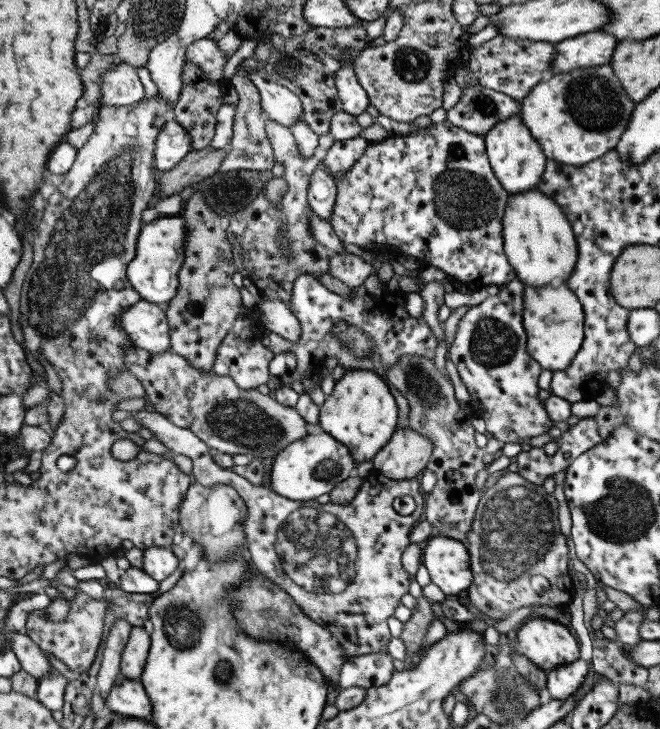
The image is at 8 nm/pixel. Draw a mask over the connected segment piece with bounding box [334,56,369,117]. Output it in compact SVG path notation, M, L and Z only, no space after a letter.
M345 56L341 61L341 68L335 72L334 86L342 105L342 112L357 117L365 112L369 102L366 92L355 80L351 66L353 66L353 62L349 60L349 56Z

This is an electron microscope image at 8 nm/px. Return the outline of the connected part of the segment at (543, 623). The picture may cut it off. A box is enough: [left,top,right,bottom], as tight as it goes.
[506,616,579,672]

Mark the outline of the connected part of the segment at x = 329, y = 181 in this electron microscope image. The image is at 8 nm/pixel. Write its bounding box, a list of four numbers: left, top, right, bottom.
[306,162,336,221]

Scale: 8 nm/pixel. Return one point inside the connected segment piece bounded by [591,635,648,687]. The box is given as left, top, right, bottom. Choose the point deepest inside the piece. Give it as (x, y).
(609, 660)

